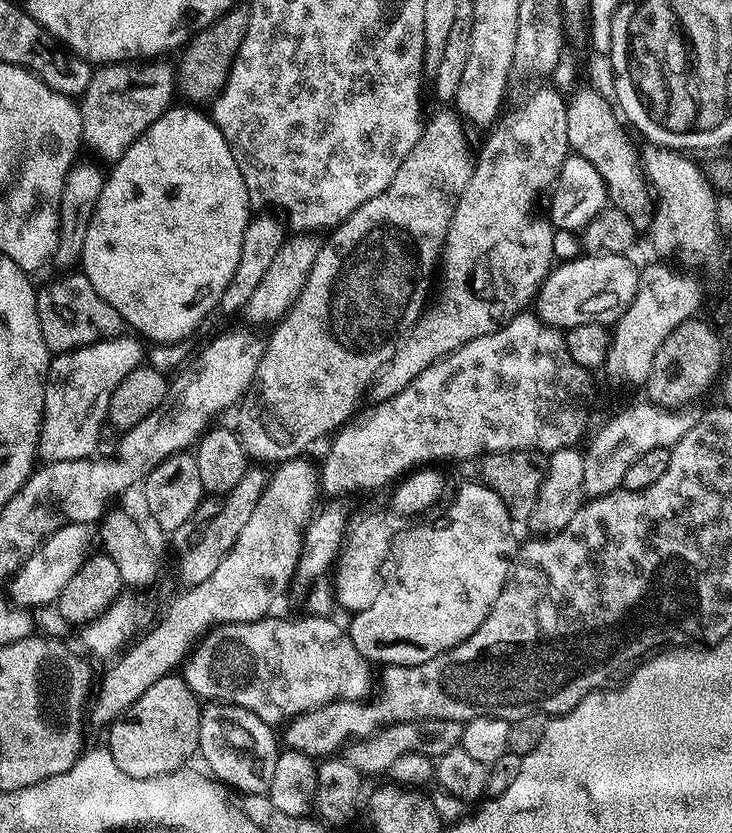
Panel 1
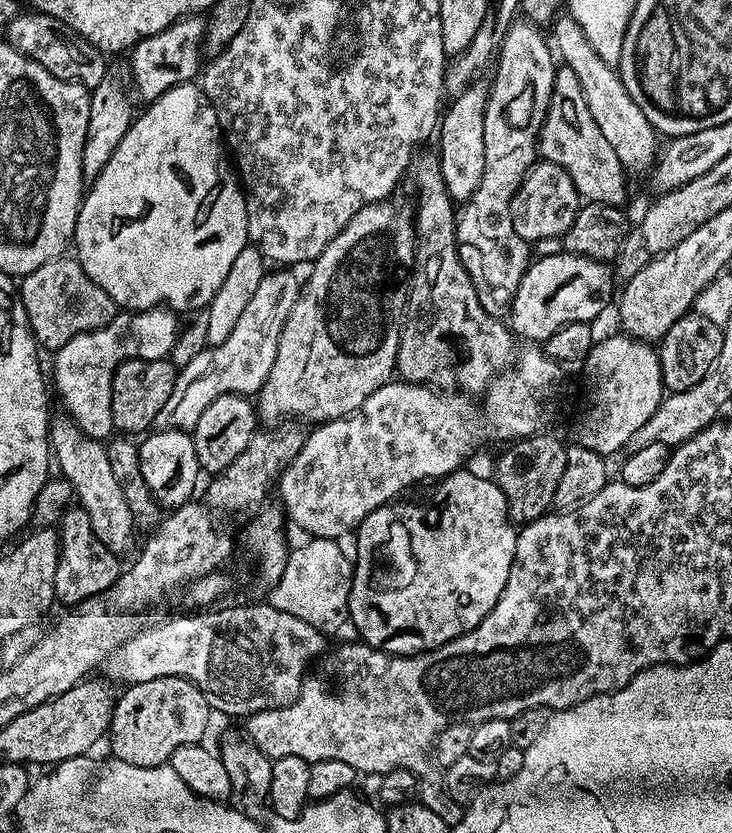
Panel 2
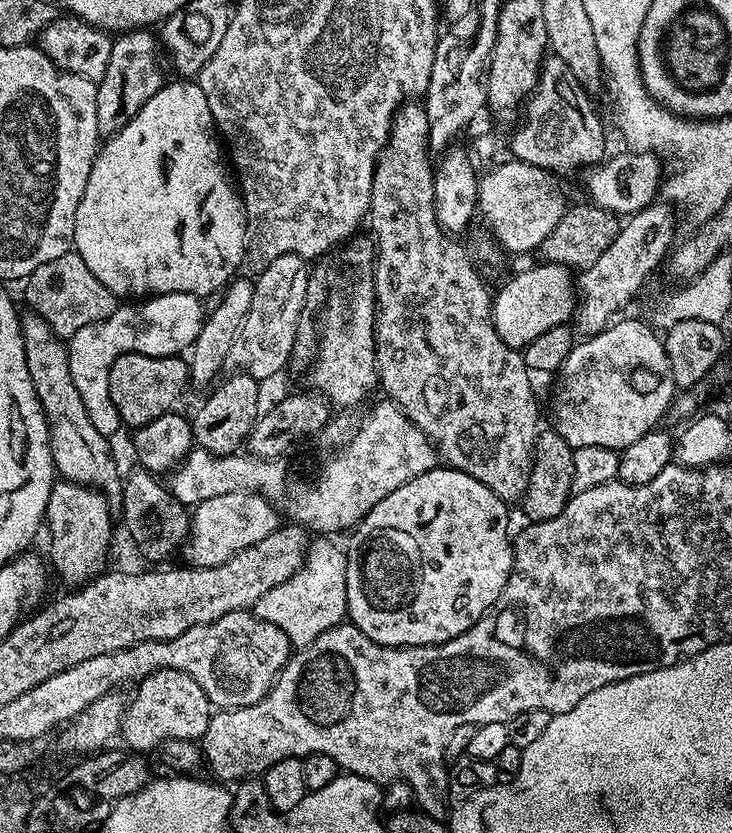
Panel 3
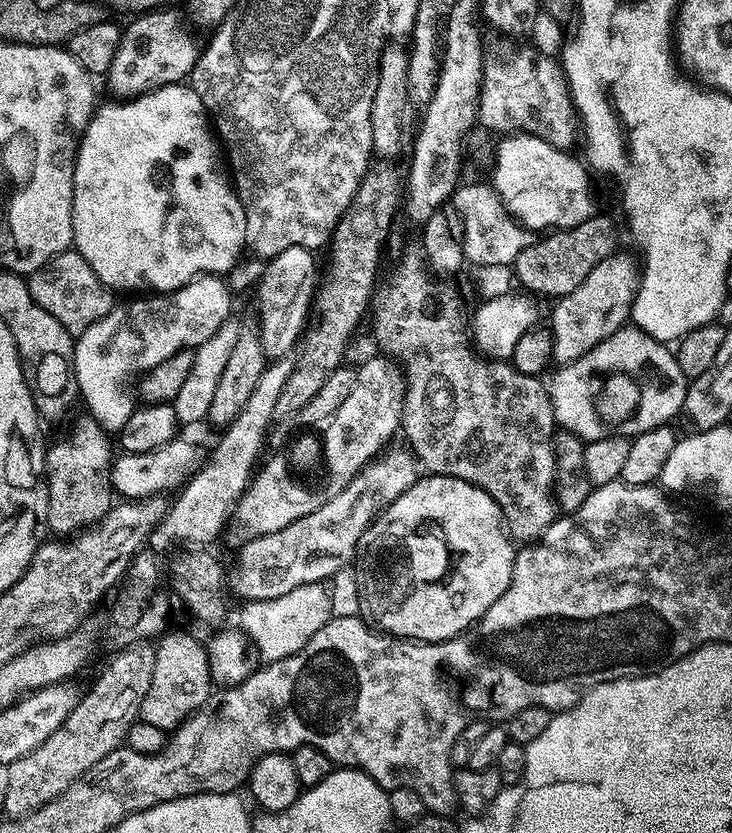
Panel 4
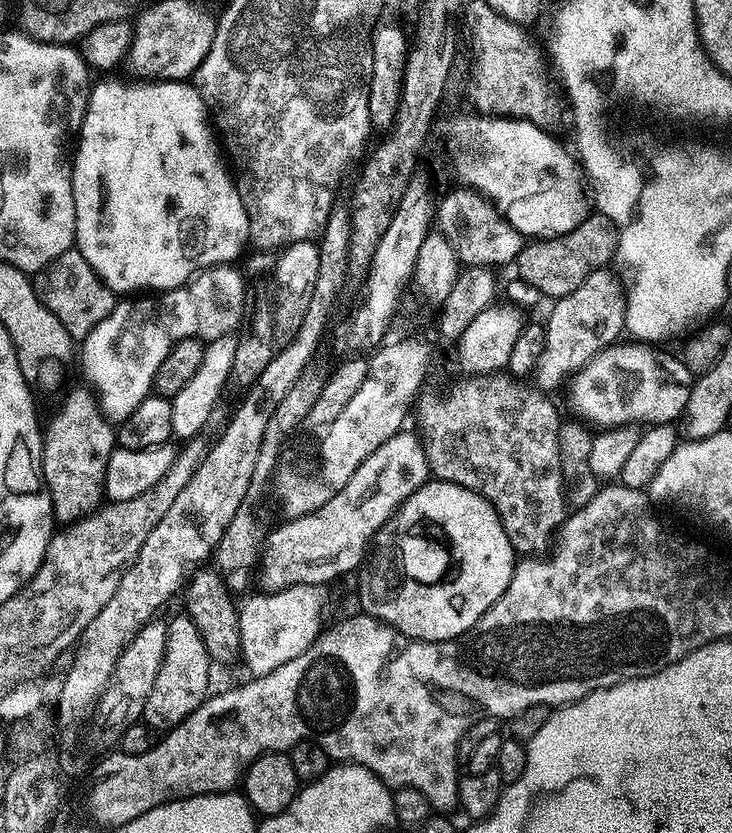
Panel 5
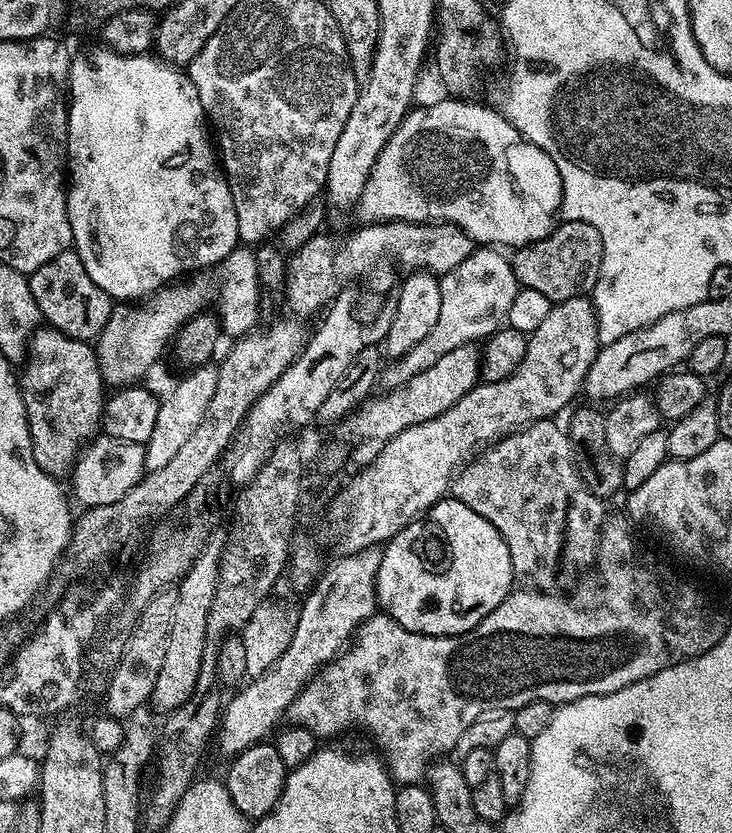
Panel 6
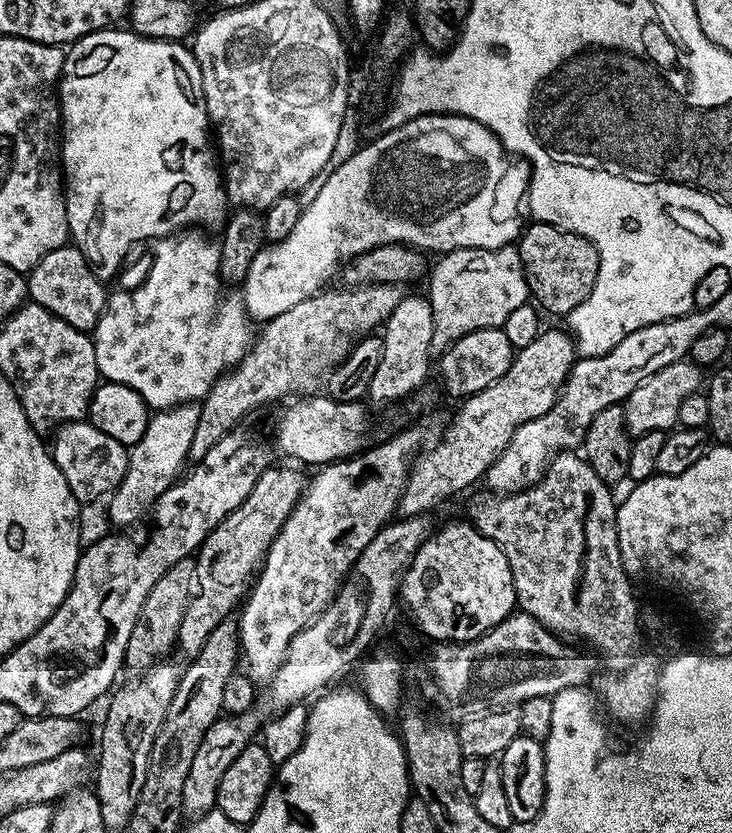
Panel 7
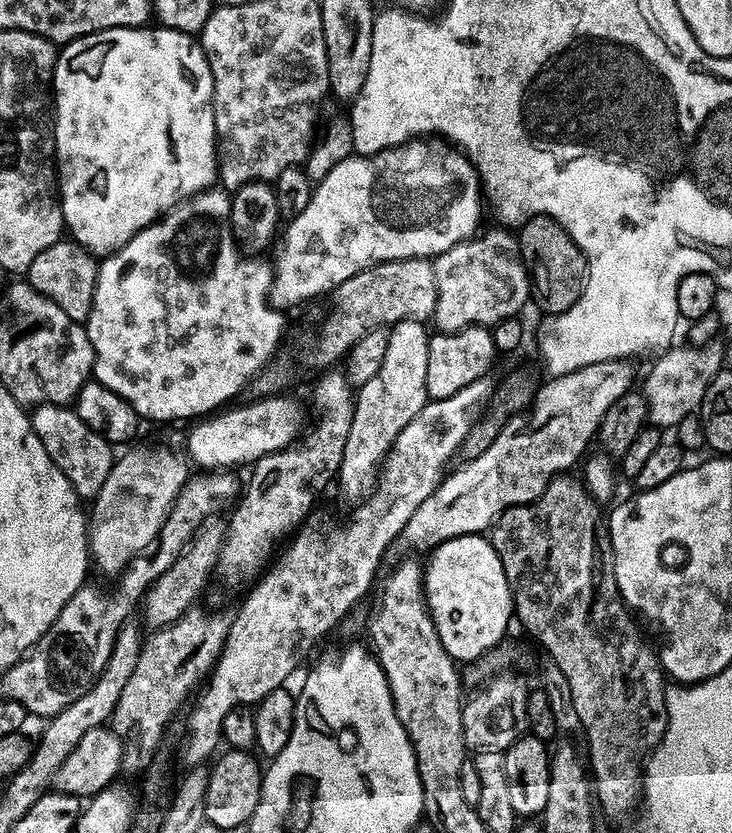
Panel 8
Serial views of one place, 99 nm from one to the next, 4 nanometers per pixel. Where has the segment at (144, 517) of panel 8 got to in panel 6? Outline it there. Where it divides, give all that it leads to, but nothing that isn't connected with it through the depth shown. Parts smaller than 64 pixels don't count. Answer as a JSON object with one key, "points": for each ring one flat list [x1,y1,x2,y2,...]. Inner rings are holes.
{"points":[[215,363,203,364,187,373,185,380,180,380,172,388,172,393,161,399,158,410,158,423,154,426,154,434,150,434,144,450,144,466,148,472,162,470,162,466,170,466,174,454,190,439,190,434,198,430,198,422,202,422,206,410,210,407,210,398,214,398,214,390,218,387,218,367]]}

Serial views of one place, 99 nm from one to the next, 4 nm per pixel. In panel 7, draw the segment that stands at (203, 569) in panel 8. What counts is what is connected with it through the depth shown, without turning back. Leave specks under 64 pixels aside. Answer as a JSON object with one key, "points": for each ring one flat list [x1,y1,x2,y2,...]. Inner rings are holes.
{"points":[[195,559,174,562,158,582,154,582,154,590,146,594,146,602,142,602,142,610,138,614,138,622,134,622,134,631,130,634,130,642,126,646,124,668,132,674,143,674,148,669,165,659,164,656,174,648,178,638,178,626,182,622,182,614,188,601,192,599,196,578]]}

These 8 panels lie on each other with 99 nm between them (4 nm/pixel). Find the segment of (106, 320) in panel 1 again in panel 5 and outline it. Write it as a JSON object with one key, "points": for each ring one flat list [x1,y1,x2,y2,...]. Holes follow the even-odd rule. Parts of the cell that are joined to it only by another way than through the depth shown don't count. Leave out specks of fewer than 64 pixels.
{"points":[[75,246,58,254,54,262,35,273,34,283,42,306,46,306,46,310,50,310,50,314,54,314,54,318,58,318,62,326,66,326,66,334,70,334,76,342,83,342,90,330,94,330,98,322,105,320,118,303,117,293,110,291,101,282,90,262,82,258,80,249]]}

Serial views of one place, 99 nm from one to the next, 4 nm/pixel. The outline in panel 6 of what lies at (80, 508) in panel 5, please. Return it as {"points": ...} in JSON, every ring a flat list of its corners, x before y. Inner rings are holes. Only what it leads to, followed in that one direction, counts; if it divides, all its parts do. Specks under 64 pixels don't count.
{"points":[[41,326,28,342,28,355,22,367,18,383,26,406,34,462,47,476,71,477,77,456,96,439,104,418,106,385,95,347,87,340,70,338,56,328]]}

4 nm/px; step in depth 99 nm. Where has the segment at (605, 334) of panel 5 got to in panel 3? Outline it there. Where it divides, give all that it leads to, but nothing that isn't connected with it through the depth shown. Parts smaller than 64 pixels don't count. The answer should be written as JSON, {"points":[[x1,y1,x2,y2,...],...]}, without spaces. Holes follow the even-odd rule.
{"points":[[653,202,646,205,642,211,635,212,621,223,620,232,614,242,610,242,606,254,602,254,594,266,583,269,581,276,584,277,578,280,578,303,574,313,574,328,581,337,598,335,612,324,621,315,619,312,639,294,648,275,660,263,660,267,665,263,674,248,675,215,677,213,667,203]]}

